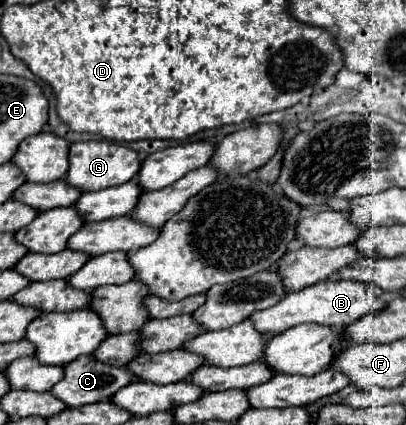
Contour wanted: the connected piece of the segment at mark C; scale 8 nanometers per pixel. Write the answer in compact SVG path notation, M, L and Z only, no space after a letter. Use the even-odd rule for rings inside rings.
M94 356L76 358L74 362L66 364L64 368L66 368L66 376L64 376L62 382L58 382L58 384L52 388L52 394L54 394L56 398L60 398L64 404L68 404L70 408L108 400L108 398L112 398L120 388L124 388L124 386L128 386L130 382L136 380L134 374L130 374L130 370L102 364L102 362L98 362Z

